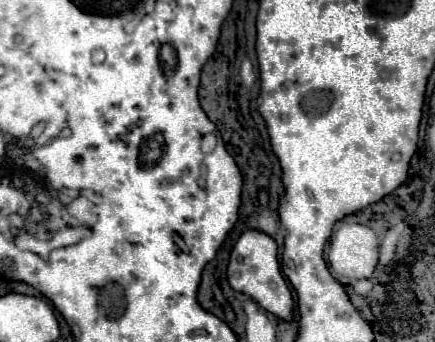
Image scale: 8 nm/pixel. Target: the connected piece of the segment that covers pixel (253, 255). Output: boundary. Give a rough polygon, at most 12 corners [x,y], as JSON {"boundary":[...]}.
{"boundary":[[246,231],[230,253],[228,281],[280,319],[292,295],[278,247]]}

